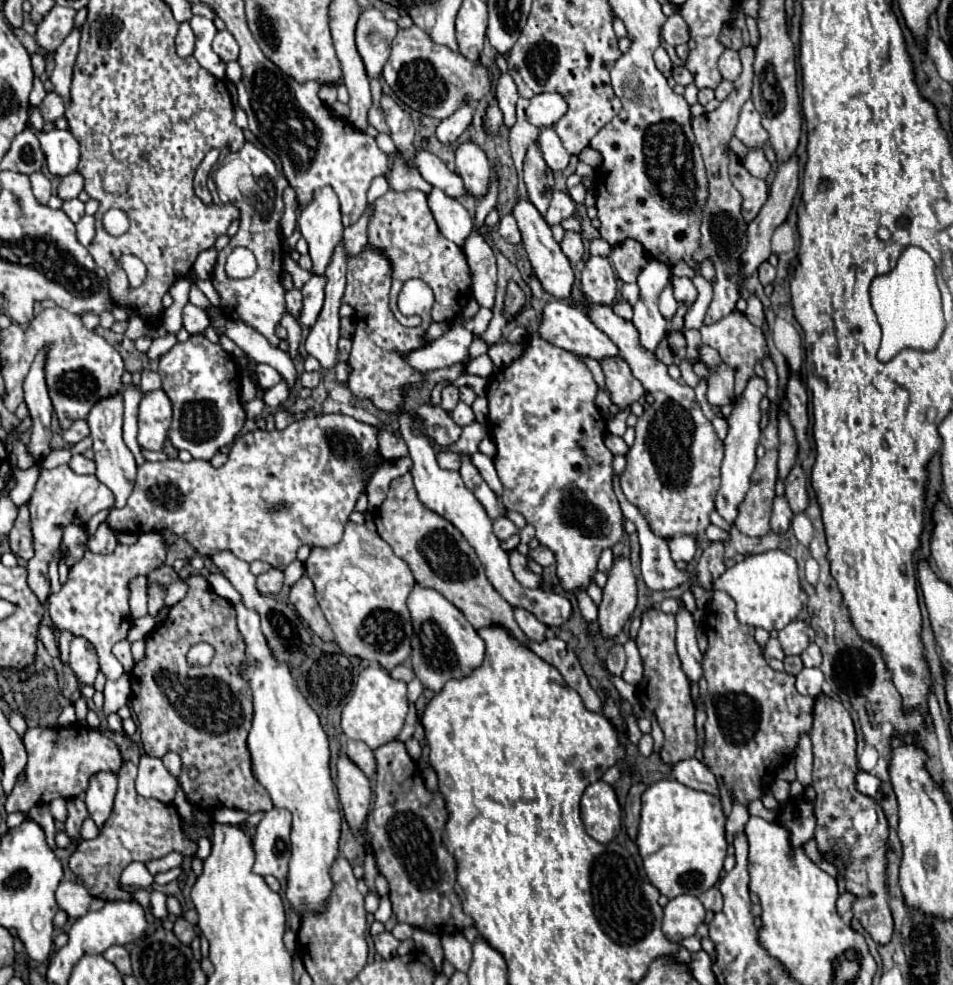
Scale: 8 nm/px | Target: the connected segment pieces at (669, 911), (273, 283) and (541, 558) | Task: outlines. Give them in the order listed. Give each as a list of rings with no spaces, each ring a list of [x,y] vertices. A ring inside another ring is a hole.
[[[679,895],[665,907],[663,933],[669,941],[683,941],[695,935],[699,923],[705,919],[705,907],[695,895]]]
[[[245,141],[245,145],[235,153],[239,159],[243,159],[253,173],[255,185],[245,193],[245,199],[231,199],[233,205],[241,209],[241,223],[237,235],[229,241],[229,245],[219,253],[217,265],[213,269],[211,283],[221,295],[221,309],[223,315],[235,321],[245,321],[251,329],[261,333],[271,347],[279,347],[279,339],[275,335],[275,327],[287,313],[285,309],[285,293],[281,287],[281,273],[283,273],[283,247],[281,247],[281,233],[279,233],[279,221],[283,217],[283,189],[287,187],[287,177],[275,167],[275,163],[257,149],[251,141]],[[235,247],[247,247],[257,257],[257,271],[253,277],[247,279],[231,279],[225,273],[225,259]]]
[[[539,545],[537,549],[531,549],[527,557],[531,557],[531,559],[533,559],[535,563],[539,563],[541,567],[549,567],[549,565],[555,563],[555,555],[553,555],[553,551],[551,551],[549,547],[545,547],[545,545]]]

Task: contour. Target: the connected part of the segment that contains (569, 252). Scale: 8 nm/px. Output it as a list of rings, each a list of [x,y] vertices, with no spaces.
[[[567,231],[567,233],[565,233],[565,239],[561,241],[561,249],[563,249],[563,253],[567,255],[567,259],[569,259],[571,263],[581,261],[581,257],[583,257],[581,235],[579,235],[579,233],[571,233],[571,231]]]

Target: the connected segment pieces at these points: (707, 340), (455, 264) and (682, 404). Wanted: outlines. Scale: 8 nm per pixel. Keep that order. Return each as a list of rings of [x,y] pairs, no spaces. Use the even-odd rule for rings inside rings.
[[[731,313],[729,317],[723,317],[721,321],[717,321],[713,325],[701,327],[701,339],[705,345],[719,351],[723,363],[727,363],[729,367],[735,369],[735,397],[739,399],[741,393],[745,391],[747,381],[755,375],[755,363],[769,357],[769,349],[767,349],[763,331],[759,327],[755,327],[743,313]]]
[[[409,189],[403,193],[387,191],[383,197],[375,201],[375,213],[369,221],[369,245],[383,249],[393,265],[393,287],[391,287],[391,311],[395,319],[401,325],[417,327],[421,321],[417,317],[405,317],[397,309],[397,295],[401,291],[401,285],[411,279],[423,279],[435,293],[435,305],[433,305],[433,321],[449,321],[457,317],[467,301],[471,299],[471,277],[469,267],[465,261],[465,253],[455,243],[447,241],[437,223],[435,217],[427,205],[427,195],[419,189]]]
[[[599,303],[587,305],[587,315],[619,347],[633,375],[655,399],[651,405],[653,413],[639,417],[635,443],[627,453],[627,467],[621,477],[627,501],[639,509],[657,537],[695,537],[703,533],[711,525],[709,513],[715,507],[715,495],[721,483],[719,467],[723,461],[723,445],[711,421],[703,415],[693,389],[673,381],[667,373],[667,365],[637,341],[639,333],[629,319],[615,315],[609,305]]]

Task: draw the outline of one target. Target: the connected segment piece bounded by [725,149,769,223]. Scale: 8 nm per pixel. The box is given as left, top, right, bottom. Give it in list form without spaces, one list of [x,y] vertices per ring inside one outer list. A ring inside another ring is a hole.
[[[727,149],[725,153],[729,157],[729,177],[731,177],[731,183],[733,183],[733,187],[743,197],[743,203],[741,203],[743,221],[749,223],[749,221],[753,221],[757,217],[757,213],[761,211],[761,207],[767,201],[767,195],[769,195],[767,193],[767,183],[763,179],[753,177],[743,167],[743,163],[739,161],[739,157],[731,149]]]

